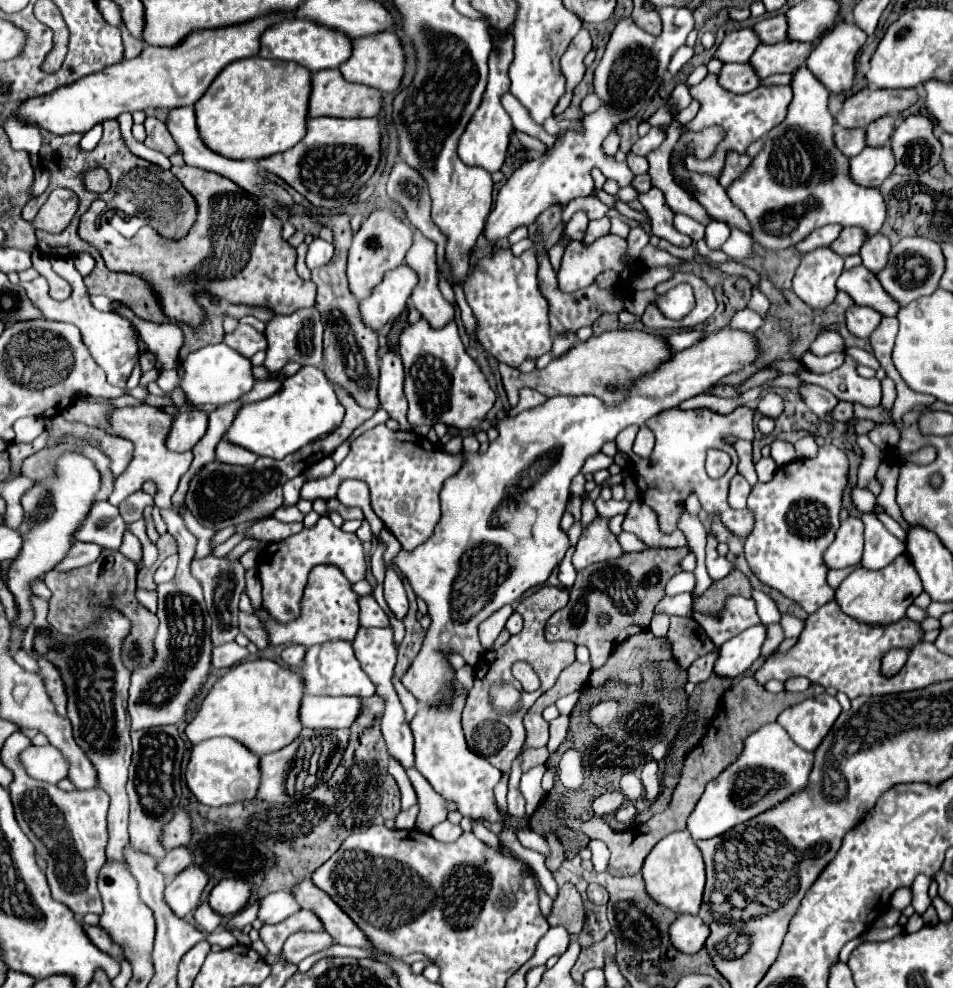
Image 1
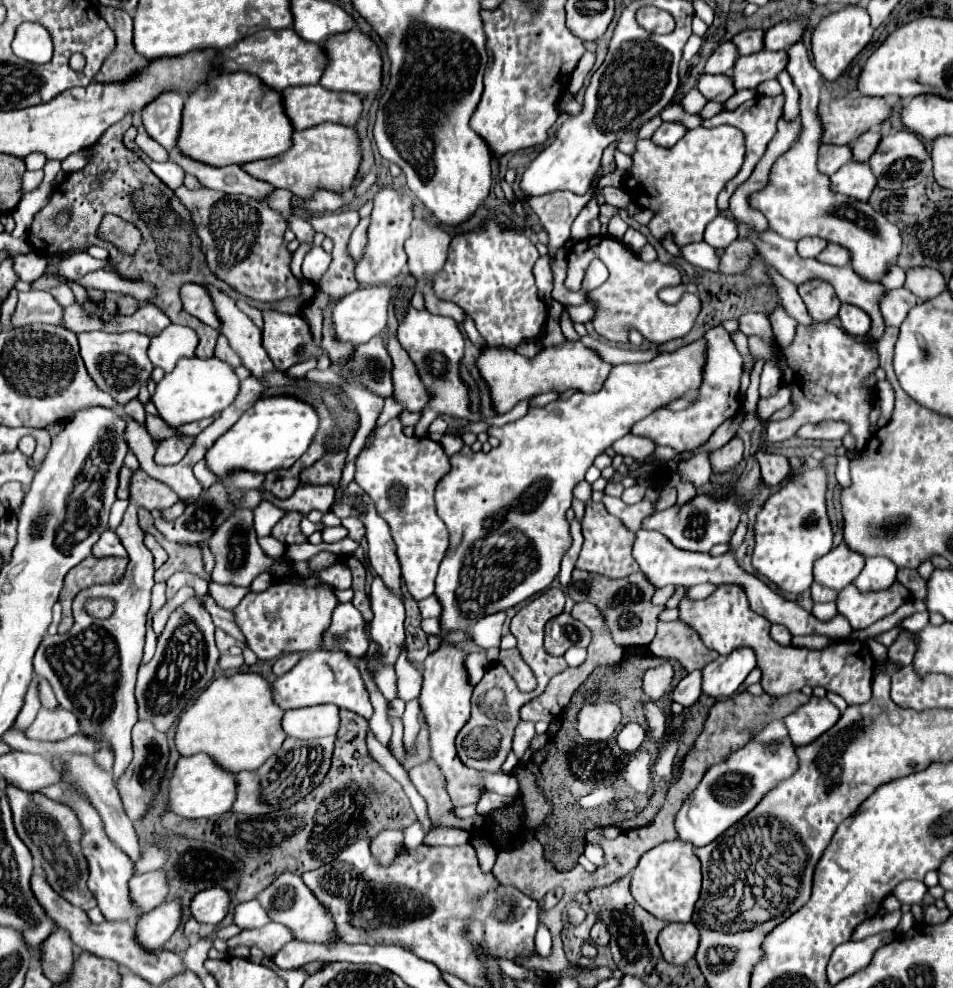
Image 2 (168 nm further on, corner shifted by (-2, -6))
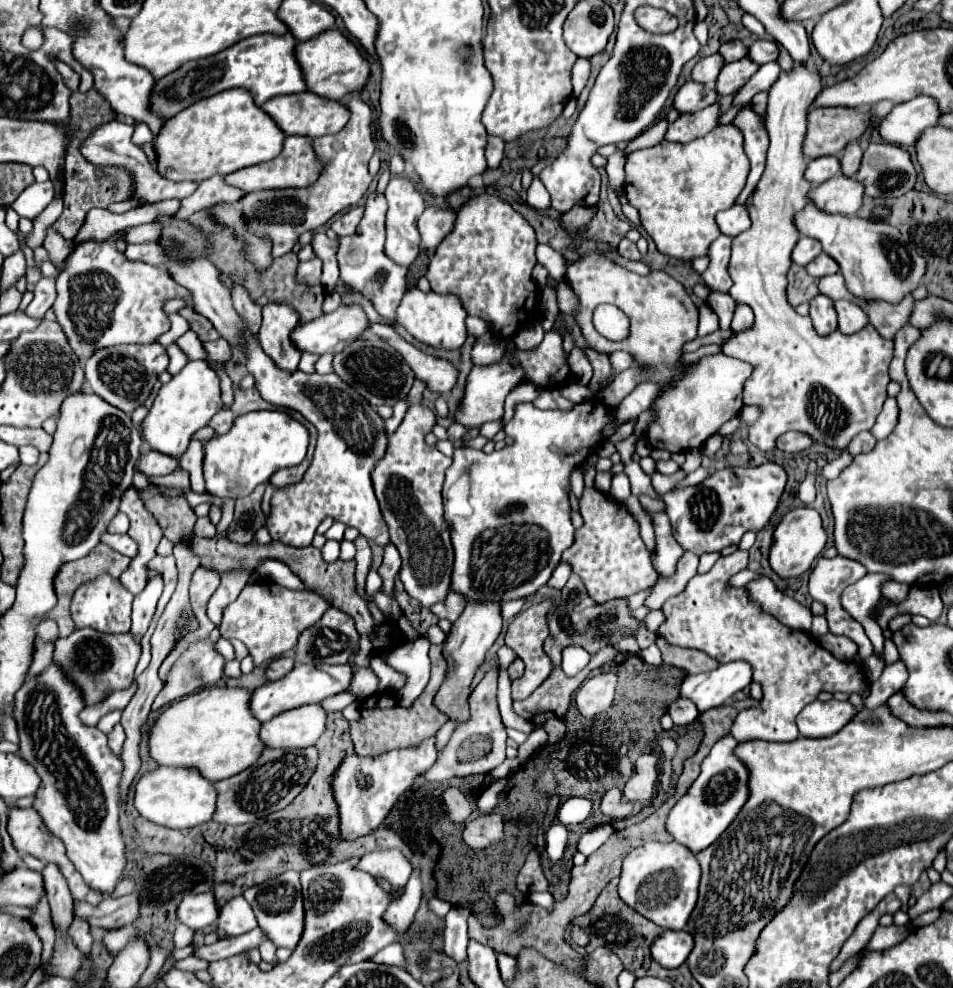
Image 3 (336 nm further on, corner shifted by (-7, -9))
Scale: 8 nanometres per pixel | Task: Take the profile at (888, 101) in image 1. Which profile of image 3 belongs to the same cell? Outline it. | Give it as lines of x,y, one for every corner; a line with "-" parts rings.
815,107
809,111
805,157
841,155
847,143
857,141
869,125
871,115
849,107

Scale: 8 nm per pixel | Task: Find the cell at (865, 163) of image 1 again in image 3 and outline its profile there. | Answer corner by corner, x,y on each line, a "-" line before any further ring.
843,173
809,191
819,209
841,215
855,215
863,205
863,195
865,189
861,189
861,183
853,177
843,177

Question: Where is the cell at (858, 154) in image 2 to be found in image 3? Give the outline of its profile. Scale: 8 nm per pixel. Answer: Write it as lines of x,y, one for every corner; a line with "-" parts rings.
849,143
843,151
843,157
841,157
841,167
843,167
843,173
847,177
855,177
857,169
861,167
861,157
863,157
863,149
859,147
859,143

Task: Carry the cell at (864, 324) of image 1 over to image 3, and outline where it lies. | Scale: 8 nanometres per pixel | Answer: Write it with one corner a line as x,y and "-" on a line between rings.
837,301
835,309
837,309
837,315
839,315
839,329
845,335
859,333
869,323
869,317
865,315
865,311
859,305
855,305
855,303

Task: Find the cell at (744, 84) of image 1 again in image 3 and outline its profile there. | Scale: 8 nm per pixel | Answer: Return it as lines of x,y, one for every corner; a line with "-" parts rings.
687,81
675,97
675,109
679,109
681,113
695,113
695,111
701,111
717,103
717,99
719,97
713,87
705,87
705,85
697,85
695,81

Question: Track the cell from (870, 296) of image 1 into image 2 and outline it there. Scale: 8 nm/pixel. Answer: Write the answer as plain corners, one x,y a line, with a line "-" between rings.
906,288
890,290
884,296
884,302
880,302
880,310
882,310
886,326
900,326
904,322
906,314
920,302
922,300
916,294
912,294
910,290
906,290

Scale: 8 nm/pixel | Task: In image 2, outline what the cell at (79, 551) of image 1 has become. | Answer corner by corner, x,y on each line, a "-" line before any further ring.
106,530
100,536
100,540
96,542
96,546
92,548
92,554
98,558
102,558
102,556
126,556
126,550
124,550
118,534
112,530

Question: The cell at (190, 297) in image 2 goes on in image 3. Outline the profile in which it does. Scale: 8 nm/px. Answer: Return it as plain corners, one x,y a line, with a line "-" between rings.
85,241
73,249
73,253
65,261
65,269
57,277
57,299
53,309
57,321
69,337
71,349
77,353
81,361
85,361
89,355
103,347
121,343
153,343
159,335
169,330
170,321
161,311
161,307
163,301
171,297
181,297
187,303
191,303
189,289
177,285
177,281
173,281
173,277
167,271
147,263
133,263
107,241

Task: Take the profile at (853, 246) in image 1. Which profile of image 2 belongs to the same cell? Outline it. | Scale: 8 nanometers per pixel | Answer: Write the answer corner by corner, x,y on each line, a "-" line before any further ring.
828,244
818,256
816,256
818,262
824,262
824,264
832,264
832,266
844,266
848,264
848,252
842,248
842,246
836,246
836,244

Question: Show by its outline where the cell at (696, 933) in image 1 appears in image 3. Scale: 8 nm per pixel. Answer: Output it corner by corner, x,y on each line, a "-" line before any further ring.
667,929
651,947
651,955
659,965
667,969
681,967
689,953
693,951
693,935
687,931
671,931

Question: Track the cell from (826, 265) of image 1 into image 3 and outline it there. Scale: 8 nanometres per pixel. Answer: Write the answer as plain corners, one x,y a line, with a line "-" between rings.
819,293
811,301
811,319
813,327
819,335
827,335
837,329
837,313
833,309
833,299

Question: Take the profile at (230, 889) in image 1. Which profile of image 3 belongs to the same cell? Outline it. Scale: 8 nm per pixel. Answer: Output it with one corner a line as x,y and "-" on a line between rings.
211,891
187,895
177,909
179,921
185,923
187,927
191,927
193,931
211,927
217,921
217,913
219,913
219,905

